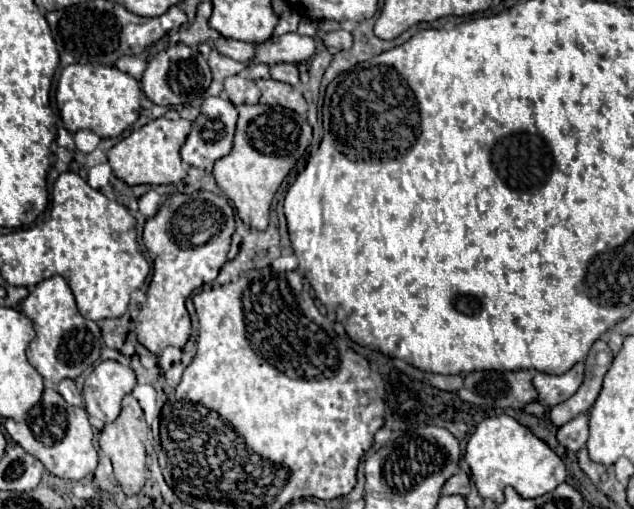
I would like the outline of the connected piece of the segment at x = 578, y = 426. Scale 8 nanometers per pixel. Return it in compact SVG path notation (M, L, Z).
M587 414L583 416L577 416L573 418L571 422L563 424L559 430L557 430L557 440L559 444L563 444L569 452L579 452L585 442L587 442L587 436L589 436L589 418Z

